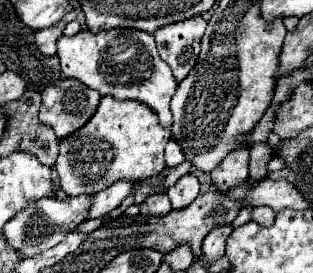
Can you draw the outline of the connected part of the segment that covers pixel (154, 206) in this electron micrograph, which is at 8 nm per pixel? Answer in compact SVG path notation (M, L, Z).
M153 193L139 205L139 211L143 215L165 215L169 213L169 209L171 209L171 201L167 193Z

